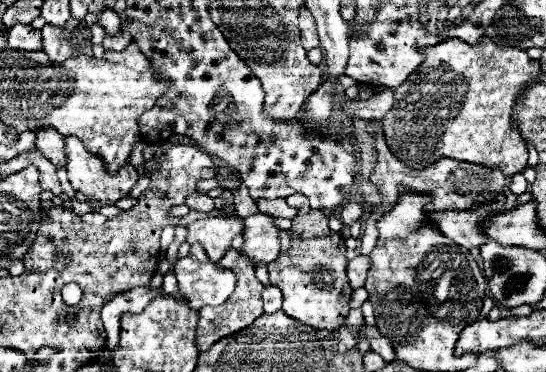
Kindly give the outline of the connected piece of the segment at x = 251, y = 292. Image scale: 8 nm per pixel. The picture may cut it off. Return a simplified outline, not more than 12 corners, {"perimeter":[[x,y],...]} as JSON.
{"perimeter":[[230,248],[218,264],[232,268],[236,290],[222,306],[200,310],[196,344],[220,338],[264,314],[256,264]]}

